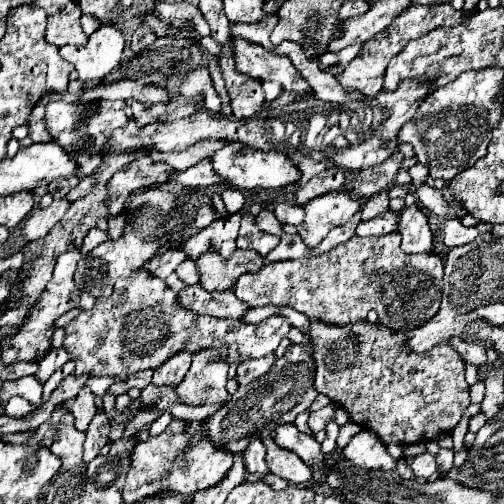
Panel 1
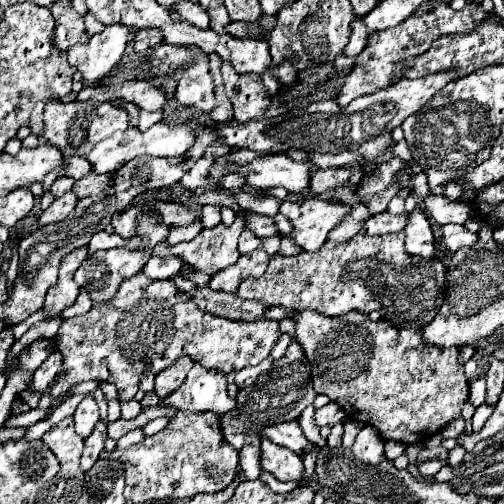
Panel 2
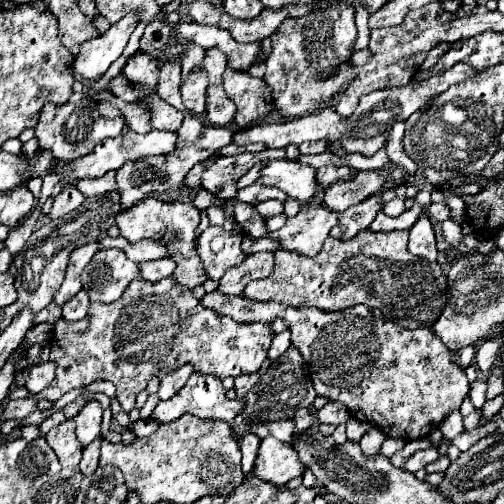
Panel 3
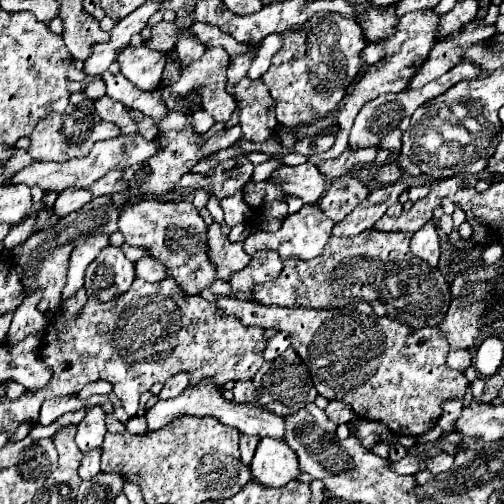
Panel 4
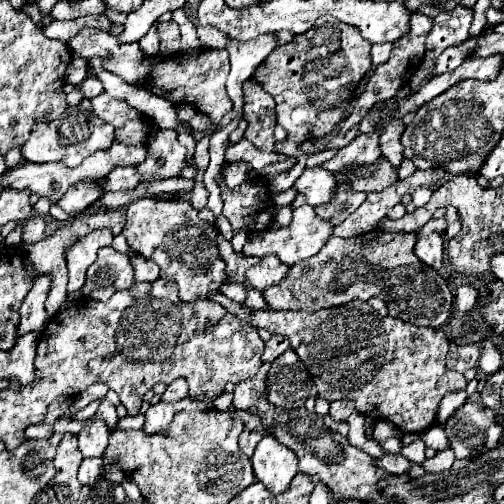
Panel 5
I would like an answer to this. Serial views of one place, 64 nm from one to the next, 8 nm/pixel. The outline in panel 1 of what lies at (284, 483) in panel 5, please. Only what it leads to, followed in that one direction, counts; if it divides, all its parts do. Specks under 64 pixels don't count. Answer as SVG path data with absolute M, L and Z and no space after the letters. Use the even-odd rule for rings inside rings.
M270 436L262 440L266 446L266 466L272 474L288 480L290 484L304 484L312 478L310 468L290 450L280 448Z

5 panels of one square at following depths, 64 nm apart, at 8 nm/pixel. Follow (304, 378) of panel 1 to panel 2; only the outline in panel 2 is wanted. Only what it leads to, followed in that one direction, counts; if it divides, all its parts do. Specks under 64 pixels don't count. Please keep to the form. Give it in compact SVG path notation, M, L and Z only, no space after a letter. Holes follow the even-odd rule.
M292 342L286 350L286 354L280 360L274 360L272 368L262 374L254 386L248 386L244 390L246 400L238 400L238 406L228 412L228 416L222 416L222 432L228 444L234 448L242 448L244 436L248 434L260 434L266 426L296 420L300 412L314 402L316 392L312 388L312 376L310 376L310 364L300 348L300 344Z

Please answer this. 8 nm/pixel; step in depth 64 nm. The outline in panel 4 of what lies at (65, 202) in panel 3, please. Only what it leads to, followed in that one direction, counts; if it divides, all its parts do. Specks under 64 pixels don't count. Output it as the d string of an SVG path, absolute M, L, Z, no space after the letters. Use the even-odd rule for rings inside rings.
M68 188L58 196L58 200L54 204L54 214L56 216L66 216L70 212L76 212L82 206L86 206L92 198L94 198L92 192L86 190L86 188Z

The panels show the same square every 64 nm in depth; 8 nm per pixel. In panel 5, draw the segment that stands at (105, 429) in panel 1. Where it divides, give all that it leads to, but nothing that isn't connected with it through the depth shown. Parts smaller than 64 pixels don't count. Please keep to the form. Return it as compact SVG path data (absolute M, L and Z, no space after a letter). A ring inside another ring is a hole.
M86 458L78 470L78 482L82 486L94 486L102 478L102 458Z

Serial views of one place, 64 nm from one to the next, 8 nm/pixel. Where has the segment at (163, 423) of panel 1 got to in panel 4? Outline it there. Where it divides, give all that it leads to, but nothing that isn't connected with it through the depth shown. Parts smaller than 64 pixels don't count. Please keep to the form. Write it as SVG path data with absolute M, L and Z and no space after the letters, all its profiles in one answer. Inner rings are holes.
M134 416L126 422L126 430L132 434L144 434L146 432L146 418L144 416Z

